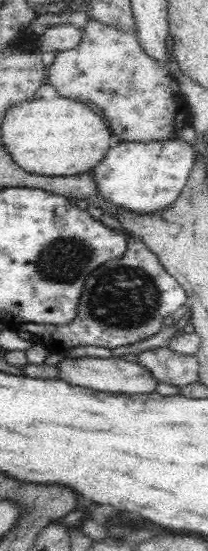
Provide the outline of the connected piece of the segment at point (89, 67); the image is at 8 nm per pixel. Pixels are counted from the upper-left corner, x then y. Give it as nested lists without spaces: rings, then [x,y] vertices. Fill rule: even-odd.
[[[90,17],[78,28],[81,38],[76,47],[57,52],[54,63],[46,69],[46,77],[58,91],[59,96],[100,107],[106,116],[109,129],[116,135],[116,141],[119,139],[122,142],[142,143],[162,141],[180,136],[182,128],[191,125],[188,108],[185,107],[178,83],[166,69],[162,69],[163,67],[158,66],[156,61],[146,56],[136,33],[120,31]]]

